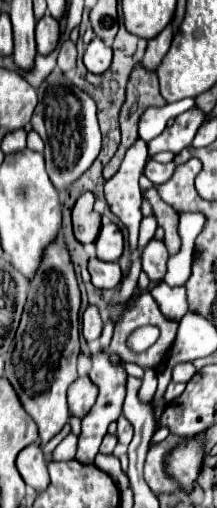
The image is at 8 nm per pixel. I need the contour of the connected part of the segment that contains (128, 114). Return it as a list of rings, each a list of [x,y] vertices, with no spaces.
[[[138,66],[128,82],[126,88],[126,102],[120,112],[120,130],[122,130],[122,142],[118,146],[118,152],[114,158],[104,166],[104,178],[112,178],[116,170],[122,164],[122,158],[126,150],[138,140],[138,122],[146,108],[150,106],[162,107],[166,104],[159,92],[159,82],[155,72],[144,72],[142,66]]]

